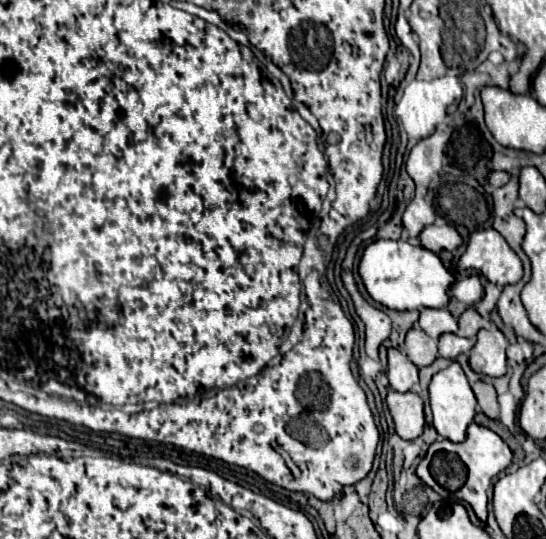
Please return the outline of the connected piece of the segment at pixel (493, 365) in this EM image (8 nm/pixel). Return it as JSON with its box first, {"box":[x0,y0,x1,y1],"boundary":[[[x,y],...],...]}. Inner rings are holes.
{"box":[470,330,508,376],"boundary":[[[480,330],[478,340],[470,350],[472,370],[486,376],[504,376],[506,348],[508,348],[508,340],[500,330]]]}

